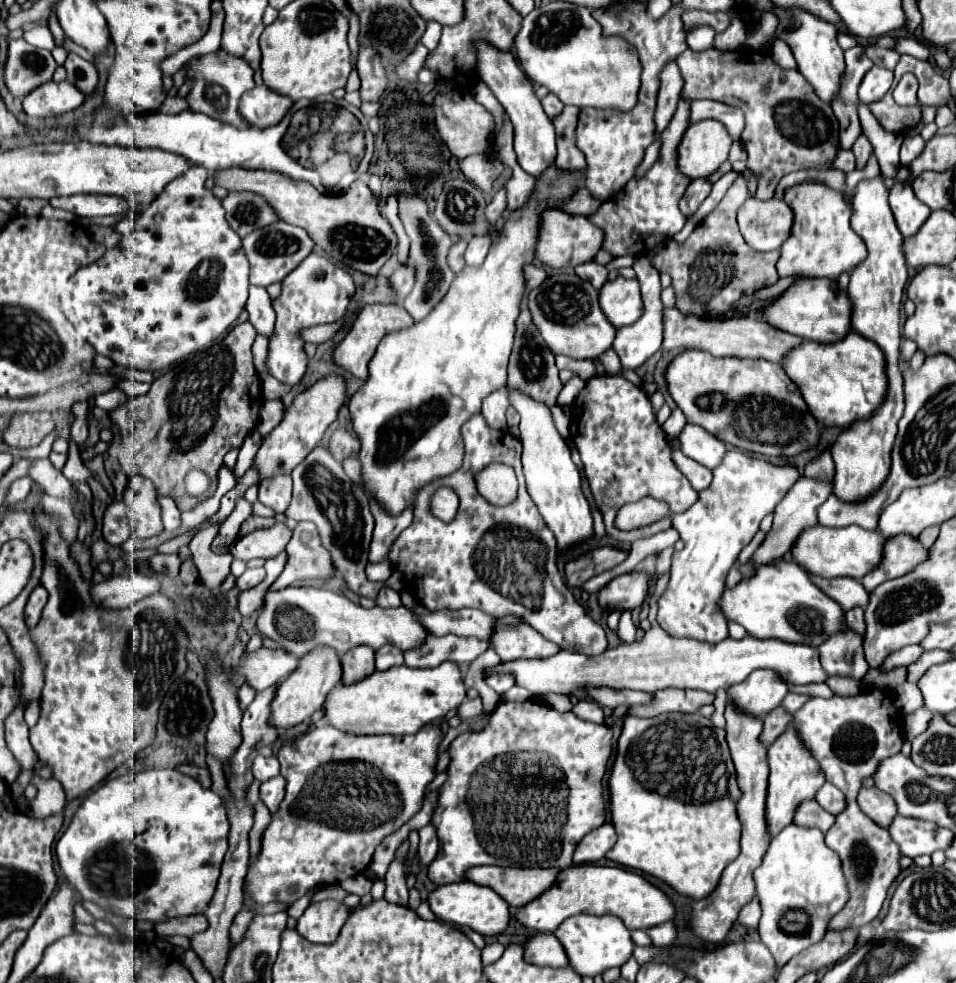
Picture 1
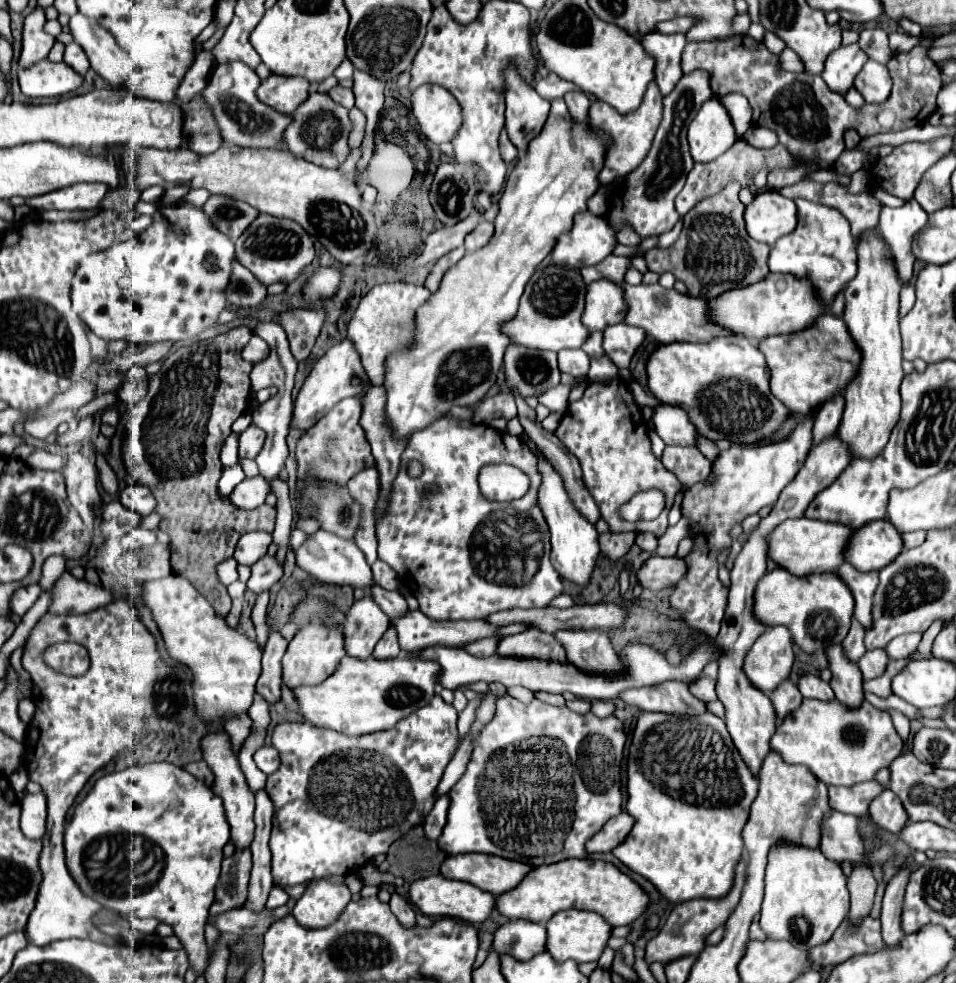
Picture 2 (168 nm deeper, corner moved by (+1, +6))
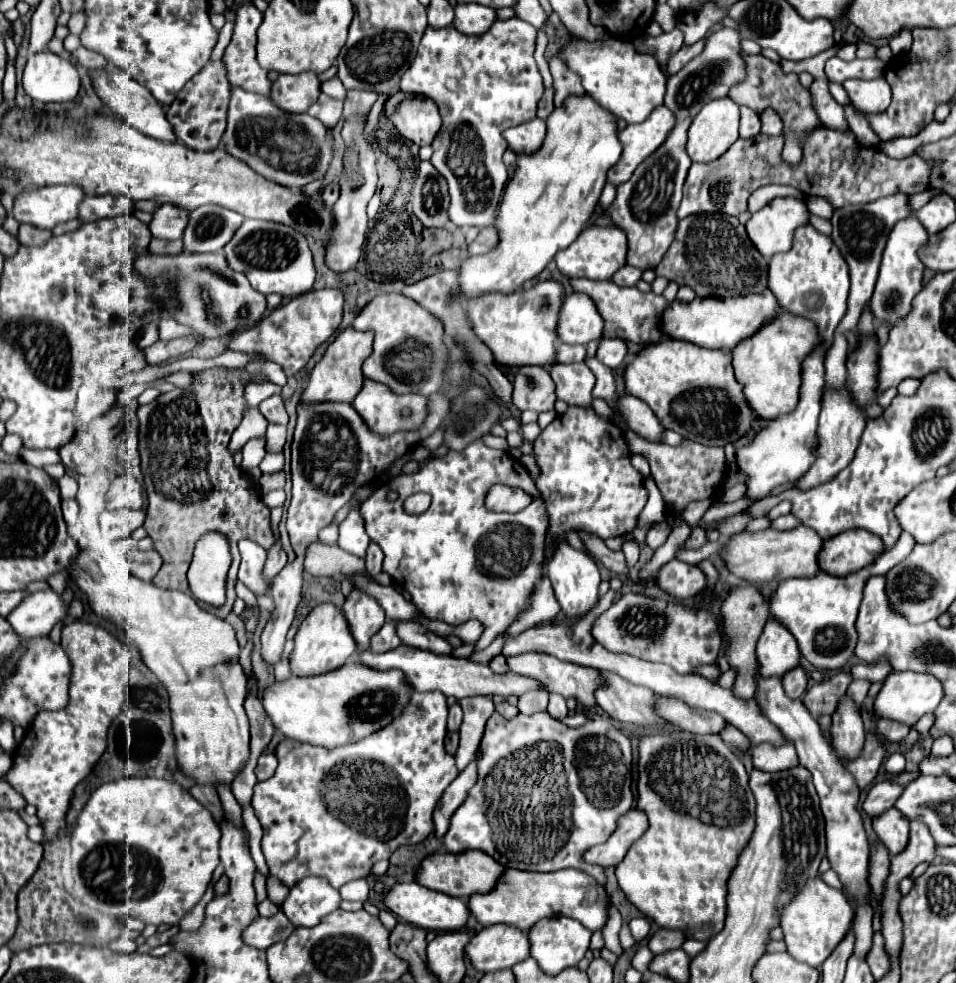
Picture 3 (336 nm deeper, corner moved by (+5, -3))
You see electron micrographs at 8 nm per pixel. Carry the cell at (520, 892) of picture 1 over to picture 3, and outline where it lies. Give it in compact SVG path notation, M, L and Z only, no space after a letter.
M468 850L464 854L436 852L424 860L424 866L420 866L420 878L416 880L418 884L436 892L458 896L458 898L470 898L474 894L488 894L490 890L494 890L502 874L504 874L504 866L500 866L500 862L496 862L492 856L480 850Z

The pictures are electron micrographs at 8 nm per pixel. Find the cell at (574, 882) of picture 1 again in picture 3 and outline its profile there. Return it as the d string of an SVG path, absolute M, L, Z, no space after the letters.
M506 870L496 888L488 894L474 894L468 902L470 912L484 926L490 924L508 924L516 926L522 932L528 932L536 922L544 918L568 916L580 920L590 932L602 930L610 914L610 894L604 886L580 870L558 870L552 874L524 874L524 870Z

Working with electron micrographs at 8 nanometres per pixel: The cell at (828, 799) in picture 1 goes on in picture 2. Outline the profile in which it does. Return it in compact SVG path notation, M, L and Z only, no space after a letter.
M878 781L858 783L852 787L828 787L830 793L830 805L836 811L850 813L850 815L864 815L868 813L868 805L872 797L878 797L886 789L886 785L880 785Z

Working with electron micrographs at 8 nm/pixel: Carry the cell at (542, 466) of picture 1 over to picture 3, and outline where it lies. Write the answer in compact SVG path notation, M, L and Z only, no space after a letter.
M554 538L552 540L552 554L548 558L546 564L546 576L552 582L556 600L562 606L562 612L566 616L576 616L582 612L588 612L596 602L598 602L598 584L600 584L600 574L598 574L598 566L594 562L594 558L584 552L584 550L576 550L572 548L564 538Z

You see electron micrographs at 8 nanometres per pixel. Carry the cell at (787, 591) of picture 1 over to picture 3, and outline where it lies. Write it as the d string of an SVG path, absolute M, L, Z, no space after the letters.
M906 532L900 534L896 546L884 552L868 570L860 570L860 574L848 574L844 578L836 578L830 574L816 574L816 578L792 578L778 584L774 594L770 596L770 616L788 628L788 632L796 638L800 654L818 670L836 670L850 662L856 646L856 616L862 600L862 588L870 574L886 574L892 566L900 564L914 548L914 538Z

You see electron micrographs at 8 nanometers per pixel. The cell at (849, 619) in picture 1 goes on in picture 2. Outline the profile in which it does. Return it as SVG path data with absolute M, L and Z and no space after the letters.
M852 619L852 627L850 627L848 637L842 643L842 649L844 649L846 657L852 663L858 663L858 659L866 653L866 647L864 647L864 627L856 619Z

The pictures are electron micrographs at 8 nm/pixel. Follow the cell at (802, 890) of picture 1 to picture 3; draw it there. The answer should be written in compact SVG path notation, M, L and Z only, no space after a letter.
M820 876L808 880L804 888L782 906L780 912L780 928L784 932L784 942L788 954L804 962L808 966L822 966L822 962L830 956L830 952L836 948L836 944L846 936L850 924L852 924L854 912L844 898L844 894L836 888L830 888Z

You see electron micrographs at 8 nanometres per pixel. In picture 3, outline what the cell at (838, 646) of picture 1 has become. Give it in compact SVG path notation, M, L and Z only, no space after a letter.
M850 696L840 698L840 702L832 714L830 734L834 740L836 752L844 760L852 760L860 754L862 744L864 744L862 716L860 716L860 706Z

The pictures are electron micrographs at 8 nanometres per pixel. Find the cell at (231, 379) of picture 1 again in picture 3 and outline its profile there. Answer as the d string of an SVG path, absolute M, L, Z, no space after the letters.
M208 368L208 370L202 370L198 374L194 374L190 386L184 386L184 388L174 388L172 392L166 392L166 394L160 394L152 404L146 404L146 406L140 406L138 408L138 452L140 452L140 470L142 470L142 476L144 476L144 490L146 490L146 496L148 496L148 508L146 508L146 520L144 520L144 528L146 532L150 534L150 538L154 540L154 548L156 552L162 556L164 560L164 566L160 568L160 572L156 574L156 578L152 580L156 586L162 586L162 588L174 588L174 590L182 590L182 592L188 592L190 594L190 586L188 586L188 580L186 580L186 572L188 572L188 566L192 562L192 552L194 552L194 546L196 542L208 534L208 532L220 532L228 538L230 543L230 553L232 556L232 566L230 566L230 576L228 576L228 588L226 588L226 604L224 606L212 606L212 604L202 604L204 610L216 614L218 618L226 618L232 610L232 604L234 604L234 586L232 582L236 580L236 560L241 559L239 550L238 550L238 540L254 540L258 542L260 546L264 546L266 550L270 550L274 546L274 534L270 530L270 510L262 504L260 496L258 496L258 490L254 490L252 482L248 482L248 478L244 478L244 470L236 468L234 466L234 460L230 456L230 452L226 450L228 442L230 442L230 436L232 432L238 428L238 424L242 422L242 412L244 412L244 396L242 396L242 390L226 390L226 388L244 388L248 382L252 380L252 376L246 372L246 370L228 370L228 368Z

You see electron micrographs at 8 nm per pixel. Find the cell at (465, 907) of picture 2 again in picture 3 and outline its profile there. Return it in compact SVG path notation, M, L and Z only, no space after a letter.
M416 882L412 884L396 884L386 894L386 908L392 910L396 916L400 916L404 922L420 926L424 930L460 930L466 926L470 918L470 908L464 898L448 896L436 890L428 890L426 886L420 886Z

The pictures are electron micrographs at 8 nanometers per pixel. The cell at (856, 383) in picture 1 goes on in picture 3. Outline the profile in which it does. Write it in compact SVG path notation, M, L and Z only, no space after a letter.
M782 312L772 322L762 326L758 334L740 342L732 350L736 378L744 384L744 394L752 410L756 410L762 420L774 420L796 408L802 386L802 362L820 346L820 340L818 326L808 318Z

